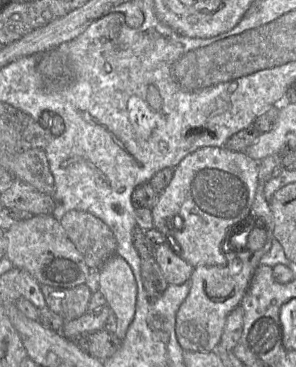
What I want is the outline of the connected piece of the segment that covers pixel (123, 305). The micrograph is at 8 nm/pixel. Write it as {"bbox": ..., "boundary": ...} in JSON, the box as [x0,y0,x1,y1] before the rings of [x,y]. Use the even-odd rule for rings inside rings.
{"bbox":[97,255,137,340],"boundary":[[[114,255],[97,273],[98,290],[117,318],[118,327],[115,334],[123,340],[136,310],[137,284],[132,269],[122,257]]]}

